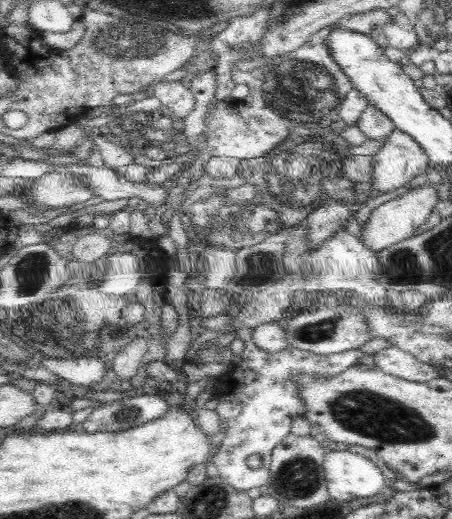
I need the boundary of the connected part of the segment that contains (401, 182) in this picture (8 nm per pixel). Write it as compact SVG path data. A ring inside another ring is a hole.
M394 128L386 142L372 156L372 187L388 192L405 186L412 178L427 171L429 158L408 134Z

